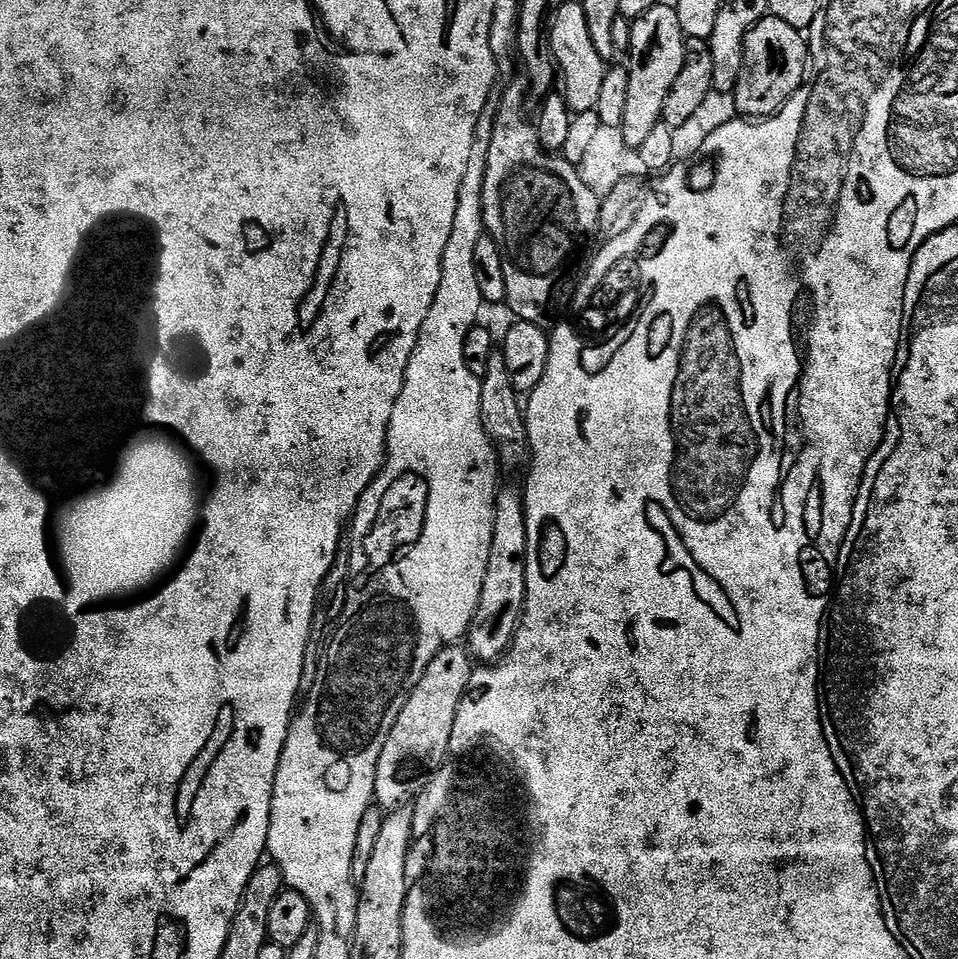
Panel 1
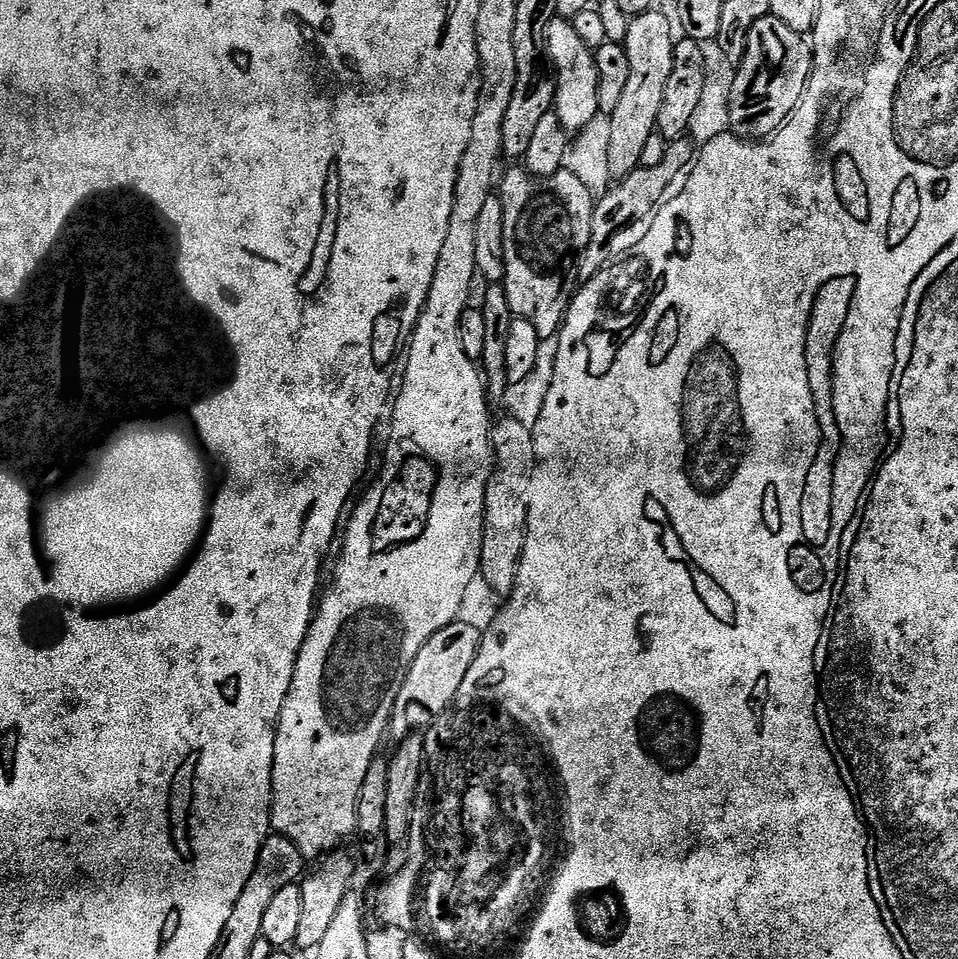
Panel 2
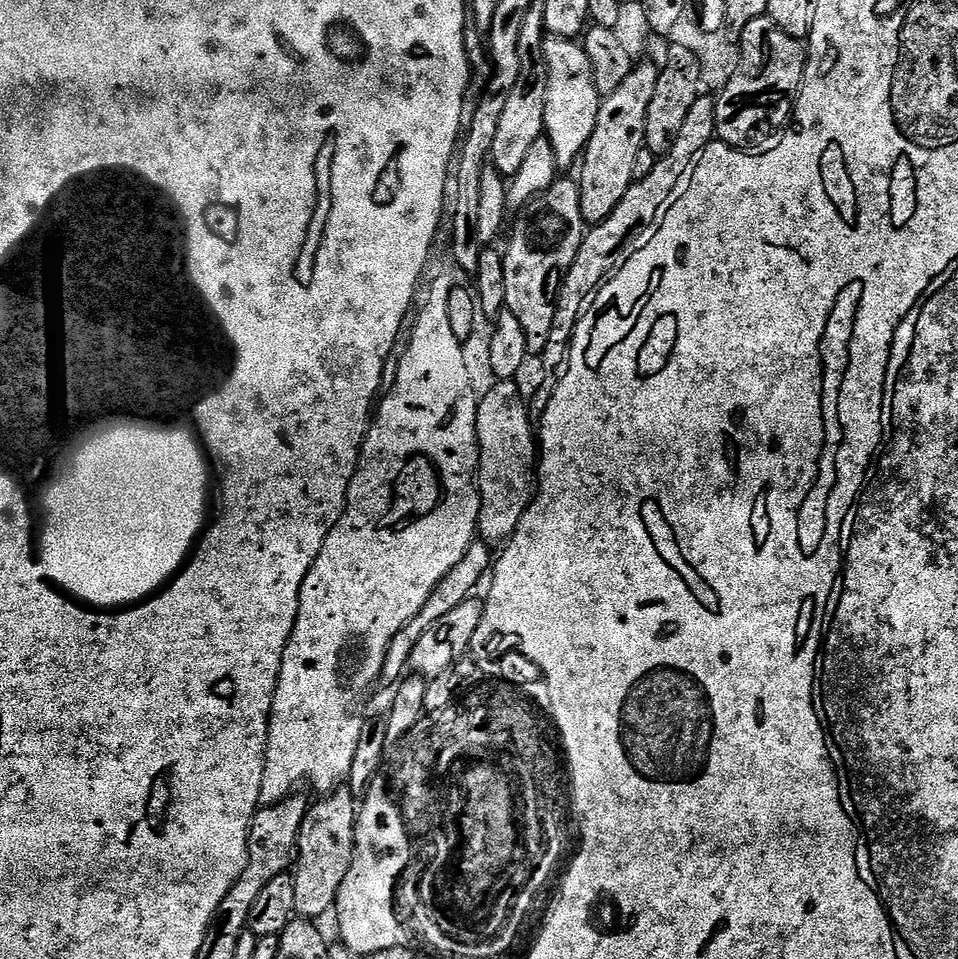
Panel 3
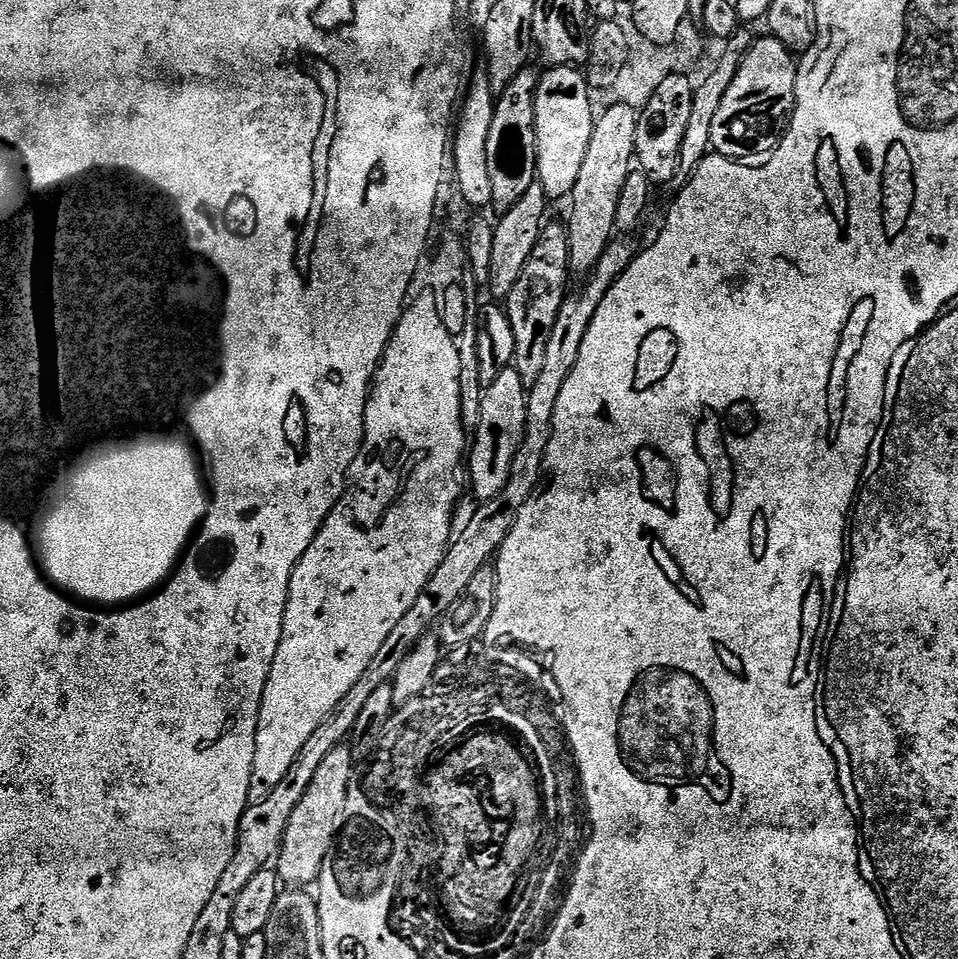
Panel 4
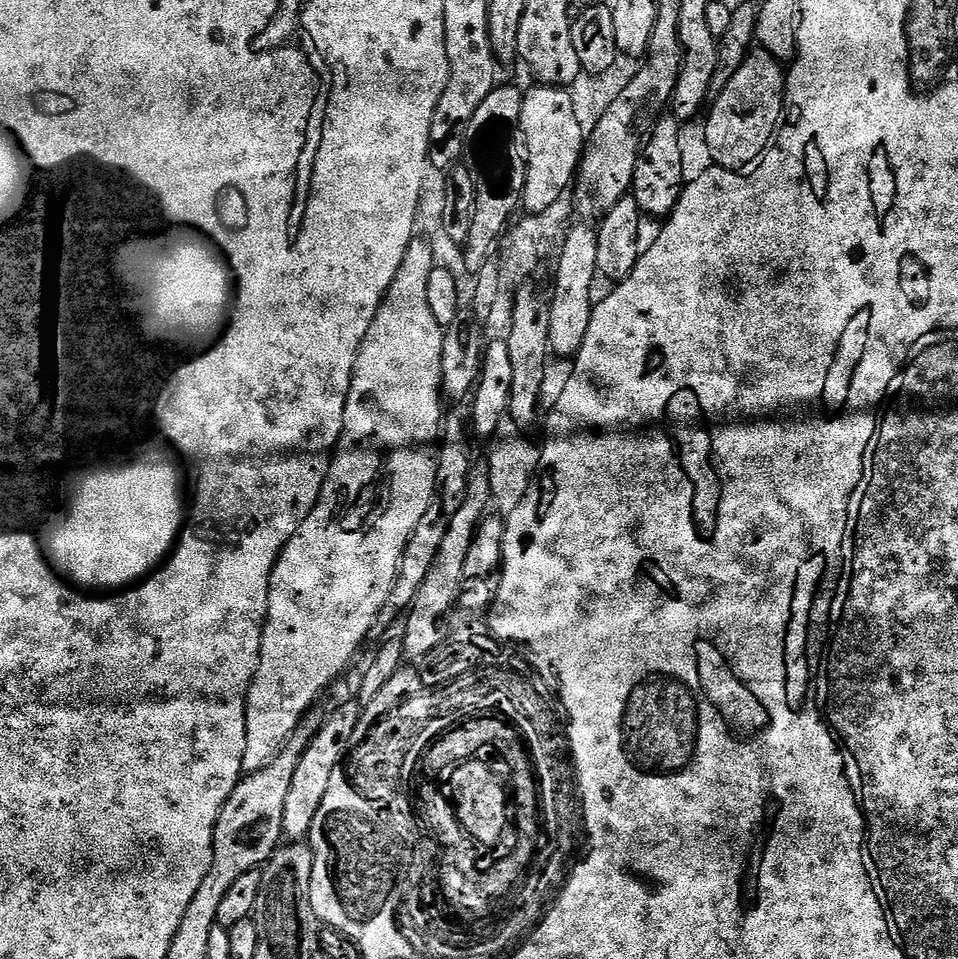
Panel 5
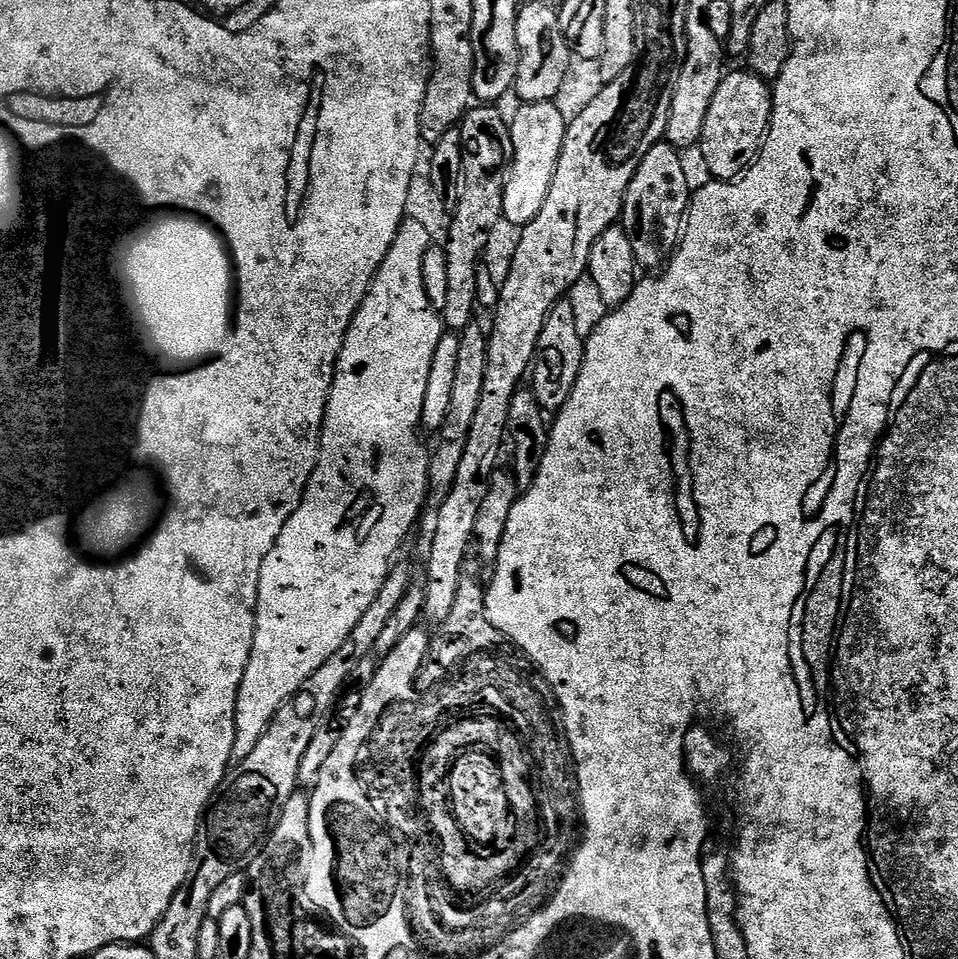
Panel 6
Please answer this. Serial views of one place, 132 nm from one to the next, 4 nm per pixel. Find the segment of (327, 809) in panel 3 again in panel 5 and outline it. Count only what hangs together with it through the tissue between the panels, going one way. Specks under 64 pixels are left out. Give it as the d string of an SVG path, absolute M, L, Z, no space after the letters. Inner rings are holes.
M340 704L333 710L332 716L330 712L330 715L324 721L324 725L310 742L310 746L302 754L302 758L298 762L298 770L294 770L294 782L290 782L290 791L286 794L286 810L282 814L284 836L287 839L290 838L289 841L307 841L311 837L313 828L317 827L314 822L314 814L318 814L318 806L322 806L322 798L326 798L326 789L330 786L330 778L334 778L334 770L338 770L338 766L344 761L344 757L352 749L352 739L356 737L362 711L361 705L356 704Z

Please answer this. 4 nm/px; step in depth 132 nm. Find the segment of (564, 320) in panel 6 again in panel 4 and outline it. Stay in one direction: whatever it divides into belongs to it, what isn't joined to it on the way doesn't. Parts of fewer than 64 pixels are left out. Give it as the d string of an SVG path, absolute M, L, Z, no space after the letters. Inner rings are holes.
M612 102L601 116L599 113L595 117L590 146L586 146L586 159L582 162L578 182L574 182L570 197L572 213L569 214L568 220L566 219L568 266L573 273L591 273L614 239L618 198L622 194L622 186L626 186L630 165L636 155L637 115L637 109L631 108L630 105Z

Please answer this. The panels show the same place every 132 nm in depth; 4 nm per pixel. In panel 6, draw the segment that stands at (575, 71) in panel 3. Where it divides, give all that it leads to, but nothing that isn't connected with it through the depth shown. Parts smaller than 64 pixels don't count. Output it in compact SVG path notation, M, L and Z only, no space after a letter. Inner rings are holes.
M554 102L521 103L519 107L516 117L510 120L514 158L510 161L502 208L504 218L524 229L530 222L534 222L534 218L538 218L542 206L546 206L546 194L550 194L550 186L558 170L558 158L562 154L568 121Z

